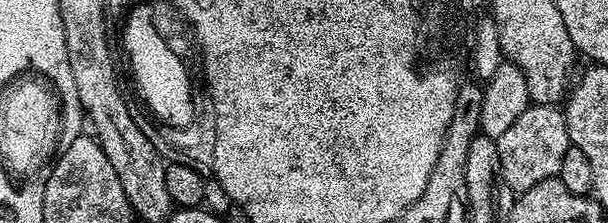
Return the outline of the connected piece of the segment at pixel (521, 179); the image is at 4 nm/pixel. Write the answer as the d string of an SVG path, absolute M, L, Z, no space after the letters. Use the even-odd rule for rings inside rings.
M531 104L504 135L496 138L500 156L502 178L516 193L523 192L558 176L565 152L570 149L568 125L560 108L551 105Z

